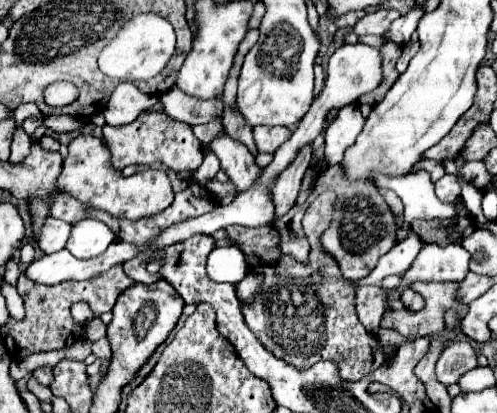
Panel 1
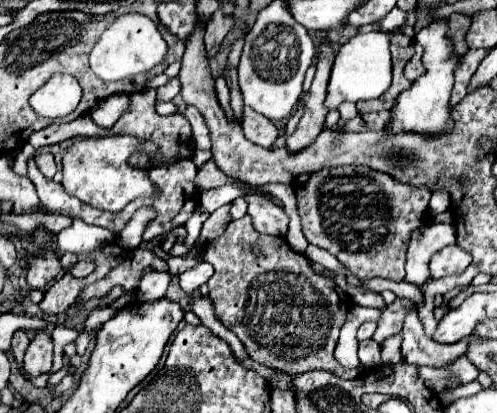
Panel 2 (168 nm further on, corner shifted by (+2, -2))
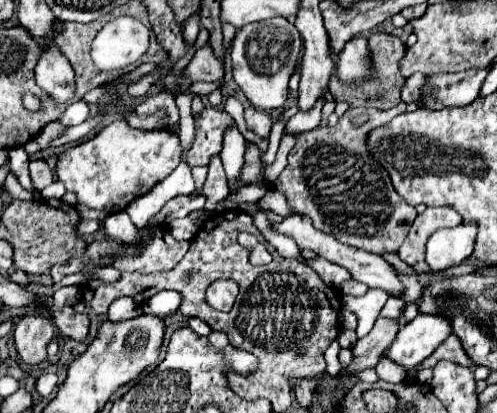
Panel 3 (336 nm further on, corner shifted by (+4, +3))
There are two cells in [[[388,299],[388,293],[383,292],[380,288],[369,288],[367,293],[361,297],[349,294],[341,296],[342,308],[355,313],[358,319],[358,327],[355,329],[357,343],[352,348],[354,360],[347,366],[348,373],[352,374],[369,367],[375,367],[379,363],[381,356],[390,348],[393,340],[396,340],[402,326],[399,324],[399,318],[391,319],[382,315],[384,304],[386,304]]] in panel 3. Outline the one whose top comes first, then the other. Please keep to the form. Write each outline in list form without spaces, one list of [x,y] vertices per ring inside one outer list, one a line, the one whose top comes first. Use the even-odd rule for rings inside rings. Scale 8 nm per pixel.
[[[369,288],[364,296],[358,297],[349,294],[341,296],[342,308],[355,313],[358,323],[355,332],[357,340],[363,339],[372,330],[376,319],[382,315],[386,300],[389,299],[387,292],[380,288]]]
[[[380,315],[372,326],[372,330],[363,339],[357,340],[356,345],[352,348],[354,360],[347,366],[348,373],[375,367],[379,363],[381,356],[396,340],[400,332],[401,324],[399,318],[391,319]]]

